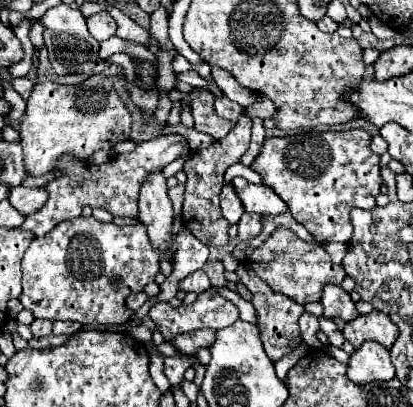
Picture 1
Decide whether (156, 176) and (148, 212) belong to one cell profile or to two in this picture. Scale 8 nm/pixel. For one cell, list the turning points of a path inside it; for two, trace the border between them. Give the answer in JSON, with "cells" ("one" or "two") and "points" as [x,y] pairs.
{"cells":"one","points":[[151,213]]}

